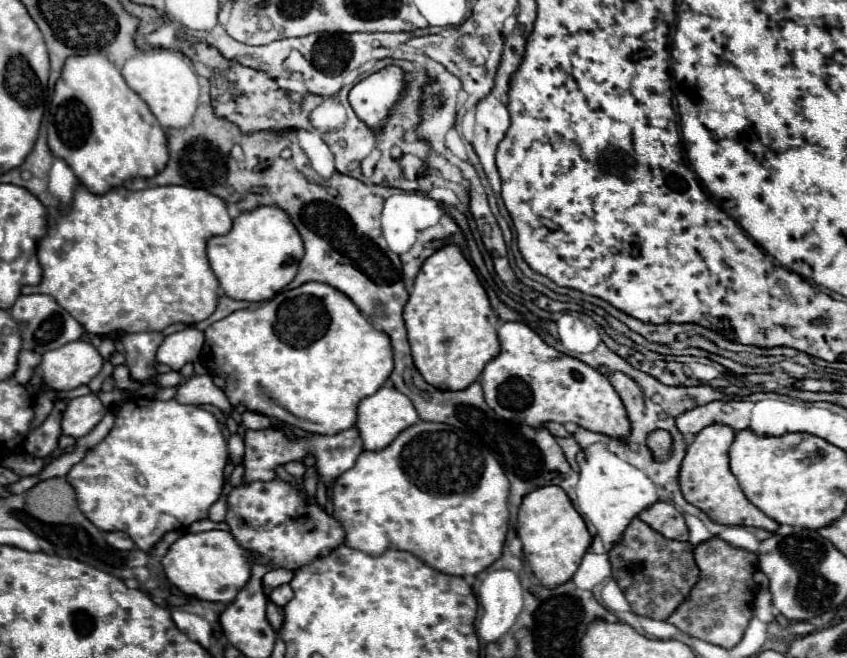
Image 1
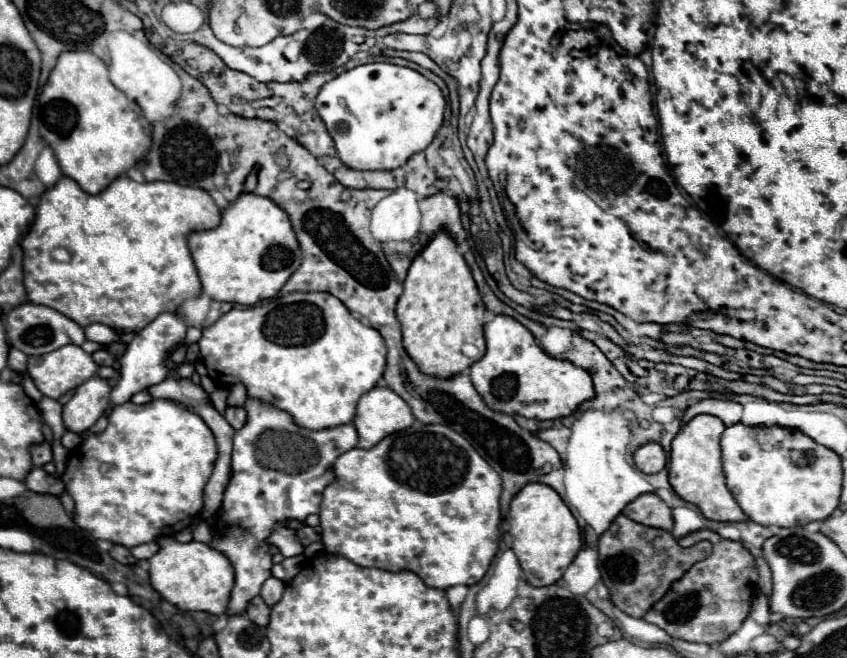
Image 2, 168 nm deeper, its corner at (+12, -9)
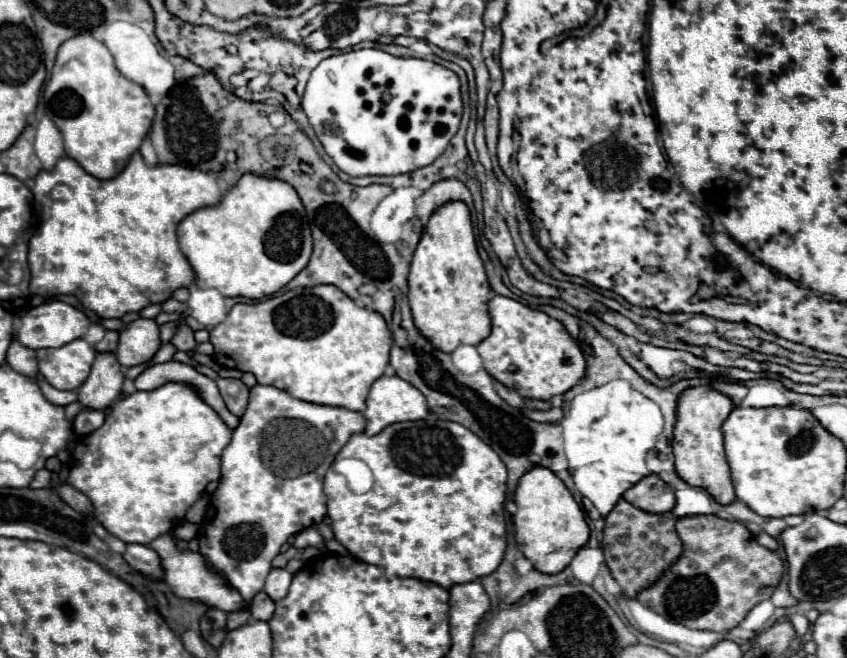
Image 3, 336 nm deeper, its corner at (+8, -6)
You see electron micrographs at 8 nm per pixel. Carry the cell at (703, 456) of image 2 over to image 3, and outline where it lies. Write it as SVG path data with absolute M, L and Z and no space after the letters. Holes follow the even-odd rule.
M712 386L686 388L678 396L676 406L676 426L672 440L676 456L676 472L690 486L708 490L720 504L730 504L736 500L734 486L730 480L730 468L724 456L724 436L722 436L722 424L732 410L734 410L732 400L726 394L714 390Z

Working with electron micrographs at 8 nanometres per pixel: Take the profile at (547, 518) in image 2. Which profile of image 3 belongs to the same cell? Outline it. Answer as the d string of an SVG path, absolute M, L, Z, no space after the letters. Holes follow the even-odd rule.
M534 466L520 478L514 500L518 506L514 514L518 550L534 564L536 570L544 574L558 574L588 542L590 528L586 524L584 510L578 506L564 482L544 466Z

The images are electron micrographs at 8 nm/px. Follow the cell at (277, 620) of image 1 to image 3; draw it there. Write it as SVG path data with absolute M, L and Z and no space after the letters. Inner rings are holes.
M258 592L250 602L250 614L254 620L270 620L274 614L274 602L264 592Z

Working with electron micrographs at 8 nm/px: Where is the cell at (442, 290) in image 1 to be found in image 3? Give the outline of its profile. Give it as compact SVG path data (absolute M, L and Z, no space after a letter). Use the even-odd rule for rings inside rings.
M446 202L430 216L410 264L408 284L408 300L416 328L436 348L452 352L462 344L476 346L488 336L488 302L494 292L488 284L474 240L470 210L464 202Z

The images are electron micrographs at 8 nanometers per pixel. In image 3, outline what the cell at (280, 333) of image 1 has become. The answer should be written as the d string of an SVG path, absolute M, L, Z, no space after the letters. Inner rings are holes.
M312 286L288 290L262 302L234 304L228 318L210 330L210 342L214 344L212 358L220 366L252 372L260 384L272 384L280 390L288 390L294 398L312 404L342 406L364 412L372 382L378 380L388 366L392 334L386 320L378 312L356 306L354 300L348 298L340 288Z

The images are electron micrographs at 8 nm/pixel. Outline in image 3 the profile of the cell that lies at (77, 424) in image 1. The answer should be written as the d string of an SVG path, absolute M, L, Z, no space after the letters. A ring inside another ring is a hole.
M98 352L88 380L78 388L78 400L84 408L104 410L122 392L124 370L114 352Z

